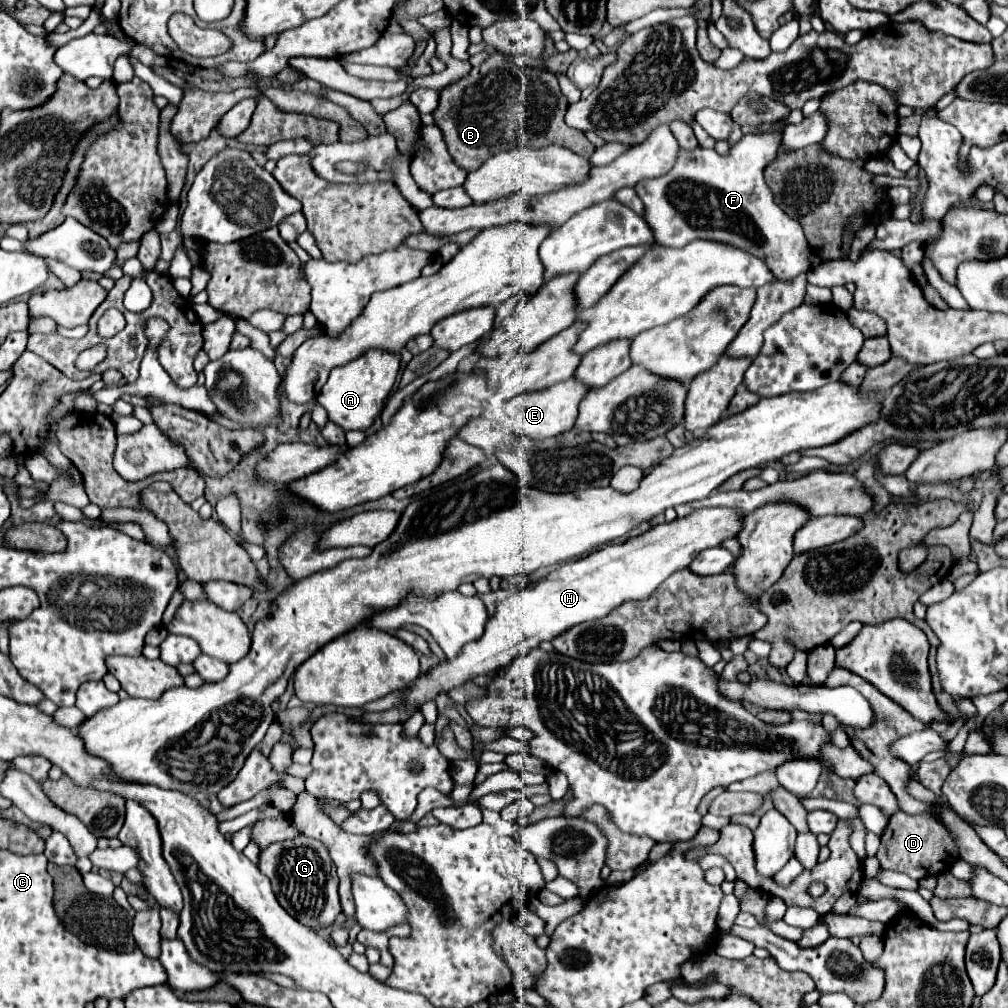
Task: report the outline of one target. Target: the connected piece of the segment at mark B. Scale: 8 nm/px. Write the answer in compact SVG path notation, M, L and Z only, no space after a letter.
M491 52L489 58L481 64L471 68L467 76L461 80L445 86L439 92L439 106L433 112L435 124L443 132L445 144L449 148L449 154L453 156L455 164L467 172L477 170L491 154L511 150L515 146L547 146L547 144L559 144L569 150L573 150L579 156L589 158L595 152L595 146L585 138L581 130L573 130L565 124L563 116L567 110L567 98L559 90L557 76L549 70L541 68L523 68L513 62L509 62L503 54Z

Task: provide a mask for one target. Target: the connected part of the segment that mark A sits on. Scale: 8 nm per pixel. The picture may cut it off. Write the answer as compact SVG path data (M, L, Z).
M369 350L361 358L349 362L347 366L333 368L329 374L327 384L323 386L321 394L317 396L317 402L327 410L329 420L341 426L345 432L349 430L367 430L373 426L375 418L385 406L385 400L391 394L391 388L397 380L399 372L399 354L381 352L381 350Z

